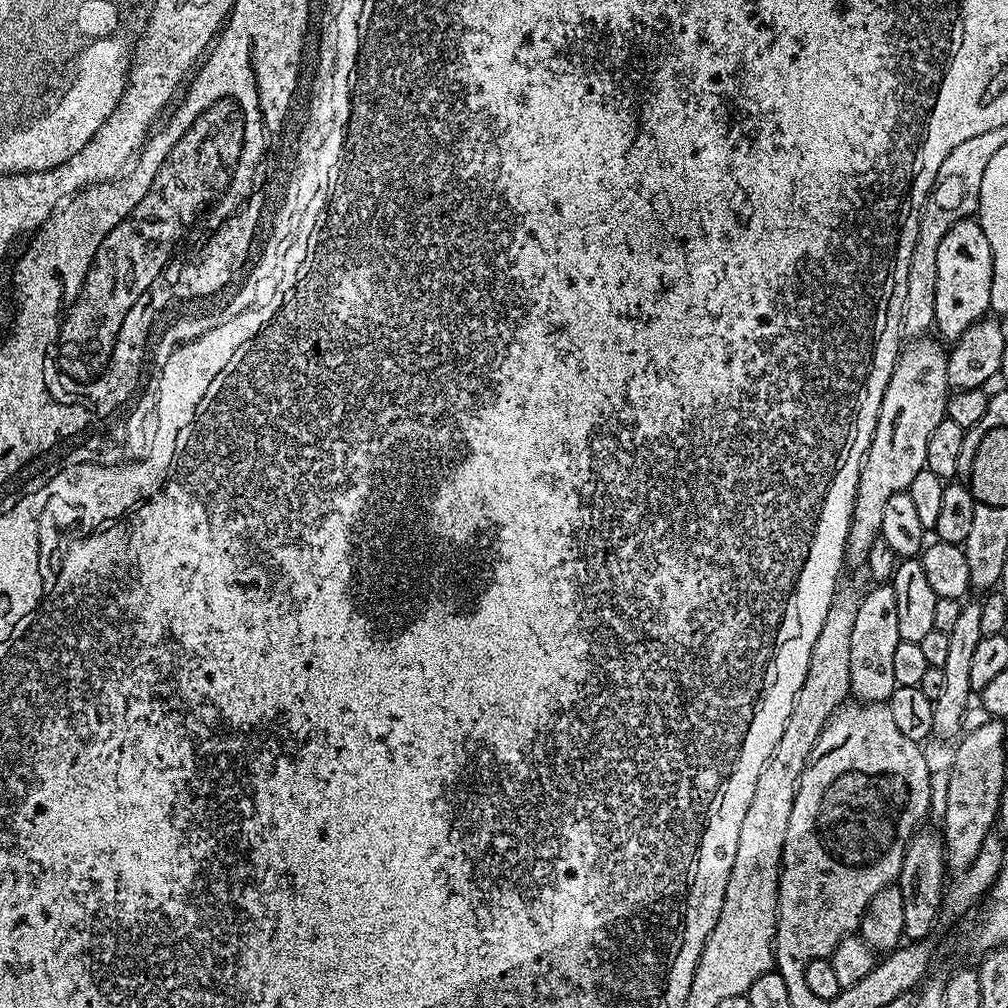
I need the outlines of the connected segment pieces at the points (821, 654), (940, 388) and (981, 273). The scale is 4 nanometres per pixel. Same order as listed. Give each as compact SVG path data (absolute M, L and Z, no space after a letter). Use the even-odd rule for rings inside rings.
M837 594L833 598L830 610L826 614L826 622L822 622L818 642L814 642L814 650L802 690L796 696L782 736L812 736L813 742L816 742L834 710L847 701L851 693L849 686L850 633L854 631L857 603L855 595L852 597Z
M925 334L909 339L896 357L890 382L882 394L882 406L878 410L868 455L860 467L856 501L852 507L852 521L844 547L844 558L849 565L866 564L871 546L881 537L886 502L894 494L907 492L910 482L914 482L915 476L925 468L930 434L934 434L938 422L946 419L948 414L948 353L949 349L935 335Z
M979 219L954 222L942 242L938 242L938 286L934 289L934 328L945 341L957 341L968 327L989 315L993 270L990 242L986 242L986 234L982 234Z

